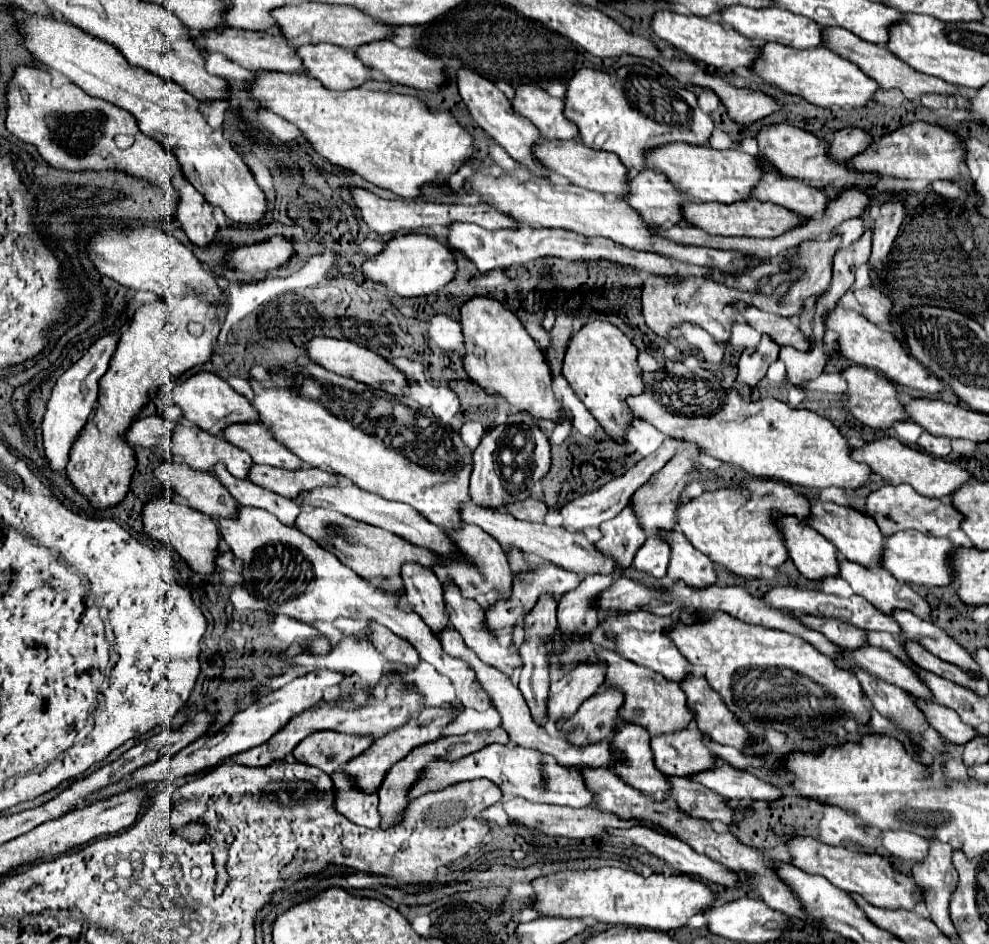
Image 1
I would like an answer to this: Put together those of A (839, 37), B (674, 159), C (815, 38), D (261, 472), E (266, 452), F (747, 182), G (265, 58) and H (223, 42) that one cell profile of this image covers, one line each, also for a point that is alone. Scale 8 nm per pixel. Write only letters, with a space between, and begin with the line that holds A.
A
B F
C
D
E
G H

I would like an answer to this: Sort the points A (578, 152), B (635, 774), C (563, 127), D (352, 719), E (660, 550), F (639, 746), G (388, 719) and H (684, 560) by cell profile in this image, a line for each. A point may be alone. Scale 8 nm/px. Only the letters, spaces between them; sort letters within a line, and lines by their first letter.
A
B F
C
D G
E
H

